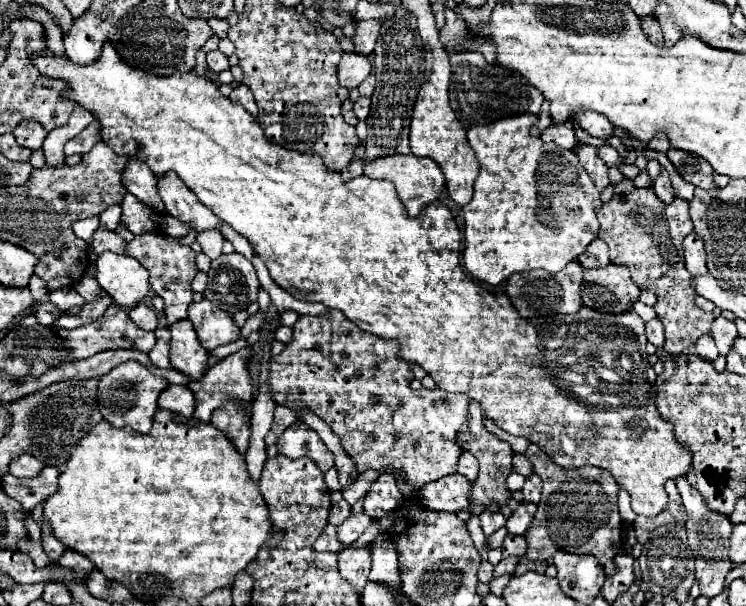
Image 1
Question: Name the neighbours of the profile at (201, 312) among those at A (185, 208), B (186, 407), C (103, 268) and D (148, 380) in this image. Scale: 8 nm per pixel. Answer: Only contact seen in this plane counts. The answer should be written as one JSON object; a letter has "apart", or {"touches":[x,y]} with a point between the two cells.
{"A":"apart","B":"apart","C":"apart","D":"apart"}

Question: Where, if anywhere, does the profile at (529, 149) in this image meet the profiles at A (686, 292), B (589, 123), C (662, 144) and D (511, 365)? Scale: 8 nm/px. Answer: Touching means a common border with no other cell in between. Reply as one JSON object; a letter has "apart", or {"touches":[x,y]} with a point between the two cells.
{"A":{"touches":[597,220]},"B":"apart","C":"apart","D":{"touches":[469,273]}}

